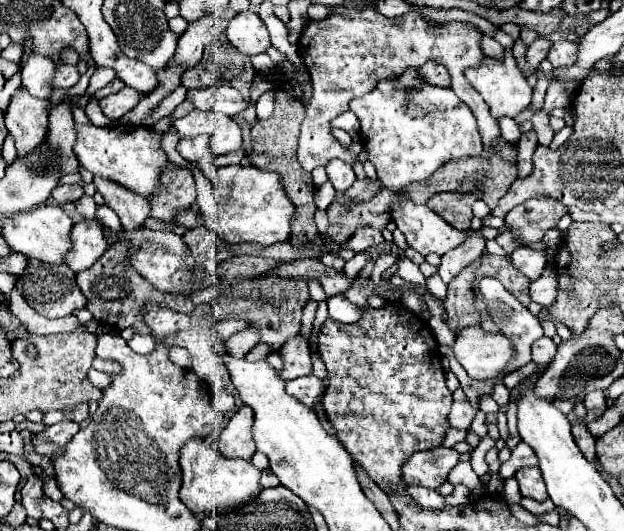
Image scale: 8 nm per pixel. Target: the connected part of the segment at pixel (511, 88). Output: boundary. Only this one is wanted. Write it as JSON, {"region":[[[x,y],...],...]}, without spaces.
{"region":[[[505,48],[505,56],[503,60],[495,60],[495,58],[485,58],[485,62],[477,68],[469,68],[465,70],[465,78],[471,82],[471,86],[483,96],[483,100],[489,104],[493,118],[501,118],[501,116],[509,116],[515,118],[523,108],[527,108],[531,104],[531,86],[527,84],[523,72],[517,68],[515,56],[511,52],[511,48]]]}

